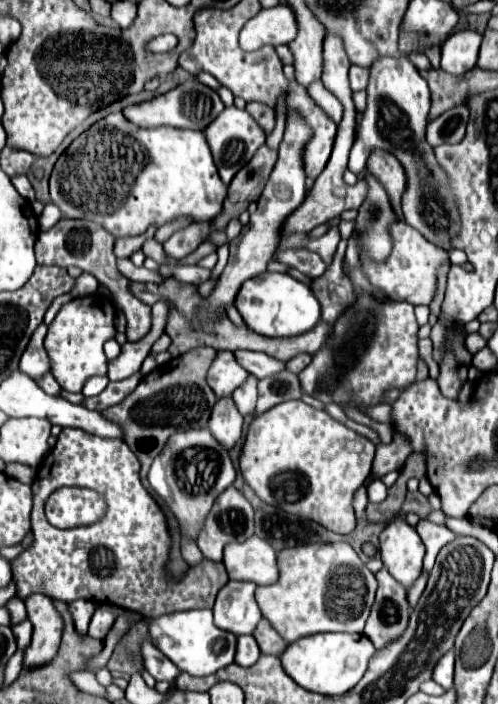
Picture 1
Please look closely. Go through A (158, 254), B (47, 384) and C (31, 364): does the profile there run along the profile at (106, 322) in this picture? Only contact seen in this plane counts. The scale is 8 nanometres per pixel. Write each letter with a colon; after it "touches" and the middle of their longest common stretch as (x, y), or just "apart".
A: apart
B: touches (56, 380)
C: touches (46, 350)

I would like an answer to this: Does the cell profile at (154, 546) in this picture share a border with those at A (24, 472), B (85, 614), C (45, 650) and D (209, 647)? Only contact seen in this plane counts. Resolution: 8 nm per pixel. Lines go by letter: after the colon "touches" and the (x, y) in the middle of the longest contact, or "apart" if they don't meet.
A: touches (35, 475)
B: touches (84, 598)
C: touches (39, 593)
D: touches (181, 610)

